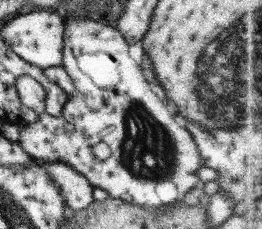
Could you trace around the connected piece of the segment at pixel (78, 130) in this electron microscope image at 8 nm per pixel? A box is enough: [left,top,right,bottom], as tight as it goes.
[18,18,203,210]

